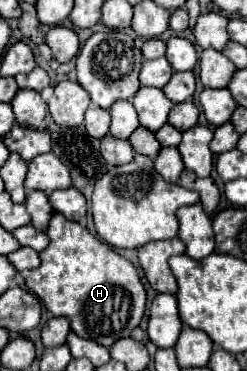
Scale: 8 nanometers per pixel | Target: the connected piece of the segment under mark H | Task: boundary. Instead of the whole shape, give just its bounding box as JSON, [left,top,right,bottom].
[26,212,146,348]

